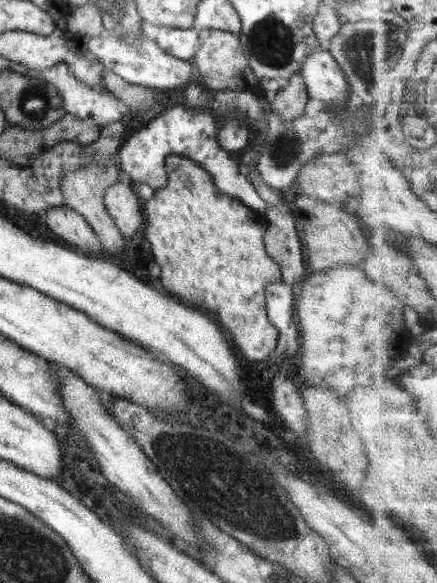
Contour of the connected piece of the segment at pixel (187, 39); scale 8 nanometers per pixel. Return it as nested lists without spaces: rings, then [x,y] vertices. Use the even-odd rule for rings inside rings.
[[[160,26],[156,43],[164,53],[190,61],[198,54],[199,32],[194,27],[191,29],[173,29]]]

